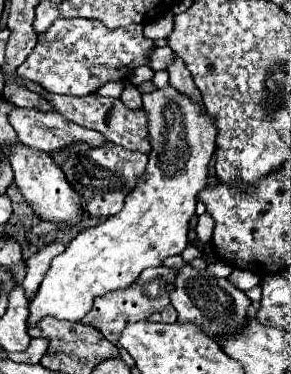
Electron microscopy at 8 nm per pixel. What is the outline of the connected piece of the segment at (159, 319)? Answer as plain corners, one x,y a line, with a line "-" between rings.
168,307
160,313
154,313
152,317
148,317
150,321
156,321
156,323
174,323
176,321
176,309
174,307

